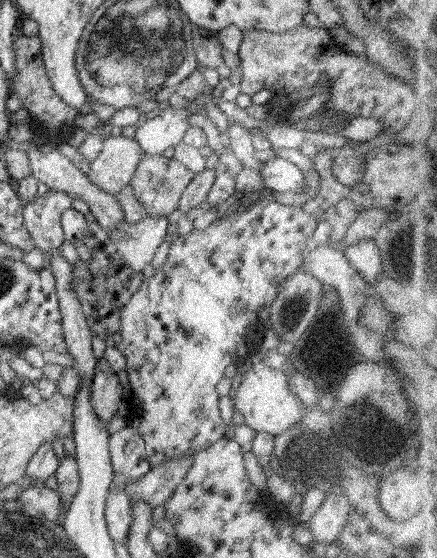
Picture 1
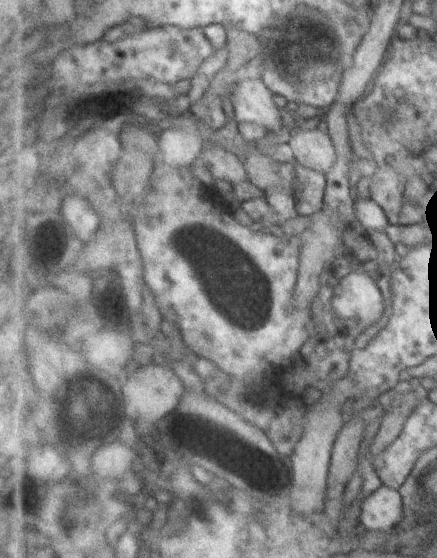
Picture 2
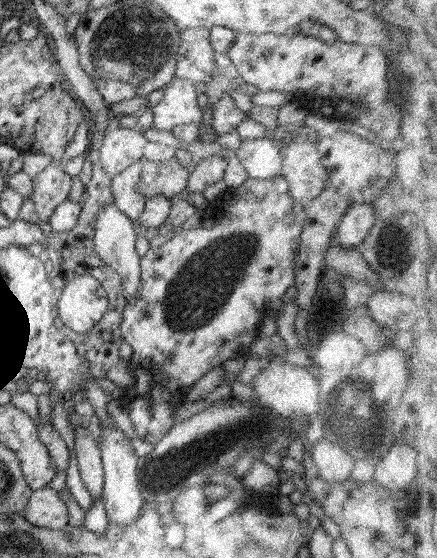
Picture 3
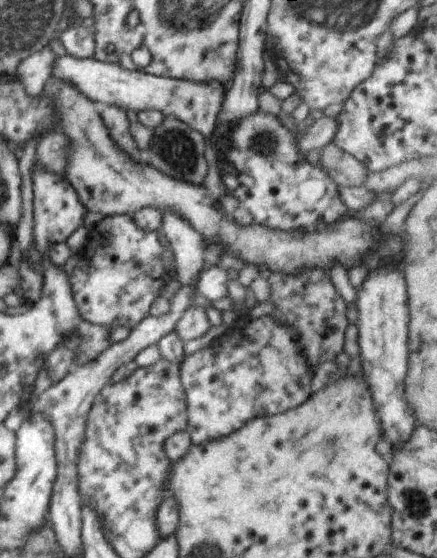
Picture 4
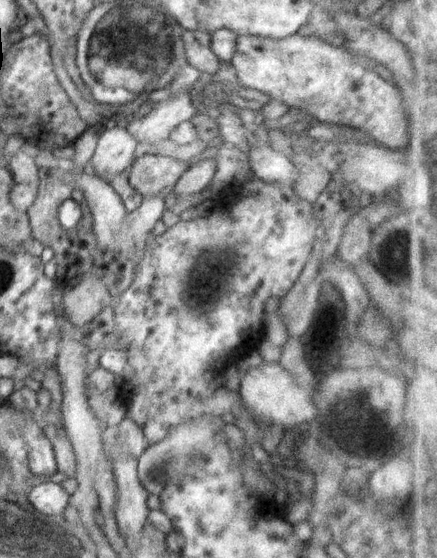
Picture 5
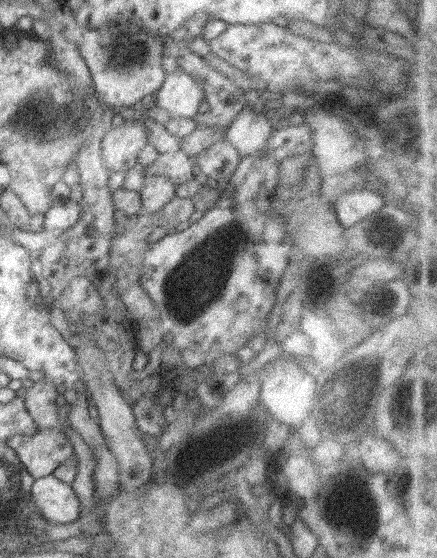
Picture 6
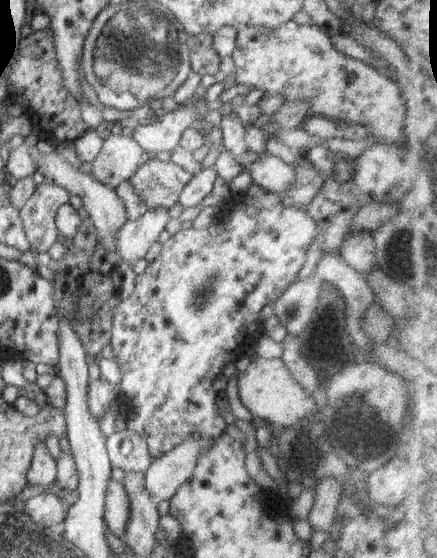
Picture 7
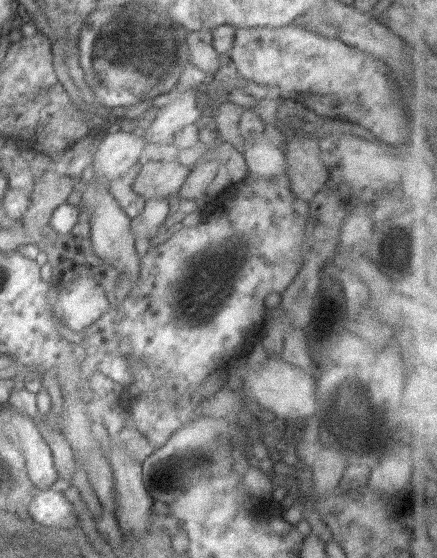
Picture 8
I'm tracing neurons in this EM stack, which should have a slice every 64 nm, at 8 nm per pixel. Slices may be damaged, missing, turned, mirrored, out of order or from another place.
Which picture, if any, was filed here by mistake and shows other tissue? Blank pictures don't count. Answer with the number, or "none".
4

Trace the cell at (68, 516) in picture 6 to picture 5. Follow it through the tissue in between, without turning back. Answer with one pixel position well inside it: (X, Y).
(50, 498)

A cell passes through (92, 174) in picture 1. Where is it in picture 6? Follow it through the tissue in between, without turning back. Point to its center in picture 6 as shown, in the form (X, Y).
(121, 146)

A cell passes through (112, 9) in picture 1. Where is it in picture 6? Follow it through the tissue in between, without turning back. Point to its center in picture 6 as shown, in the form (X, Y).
(124, 63)

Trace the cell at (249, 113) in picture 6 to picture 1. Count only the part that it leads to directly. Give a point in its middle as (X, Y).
(281, 177)

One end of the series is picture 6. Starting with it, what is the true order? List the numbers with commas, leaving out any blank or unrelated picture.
6, 2, 3, 8, 5, 7, 1

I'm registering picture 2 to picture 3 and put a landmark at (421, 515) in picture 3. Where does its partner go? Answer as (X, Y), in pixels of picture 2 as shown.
(21, 512)

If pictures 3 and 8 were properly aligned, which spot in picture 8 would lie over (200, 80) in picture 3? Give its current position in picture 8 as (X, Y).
(201, 81)

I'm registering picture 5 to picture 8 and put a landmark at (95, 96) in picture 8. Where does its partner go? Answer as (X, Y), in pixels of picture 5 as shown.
(92, 94)

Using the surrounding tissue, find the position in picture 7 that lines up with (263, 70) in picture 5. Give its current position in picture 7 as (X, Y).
(259, 62)

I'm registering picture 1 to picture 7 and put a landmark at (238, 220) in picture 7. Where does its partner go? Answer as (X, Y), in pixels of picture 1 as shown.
(240, 217)

